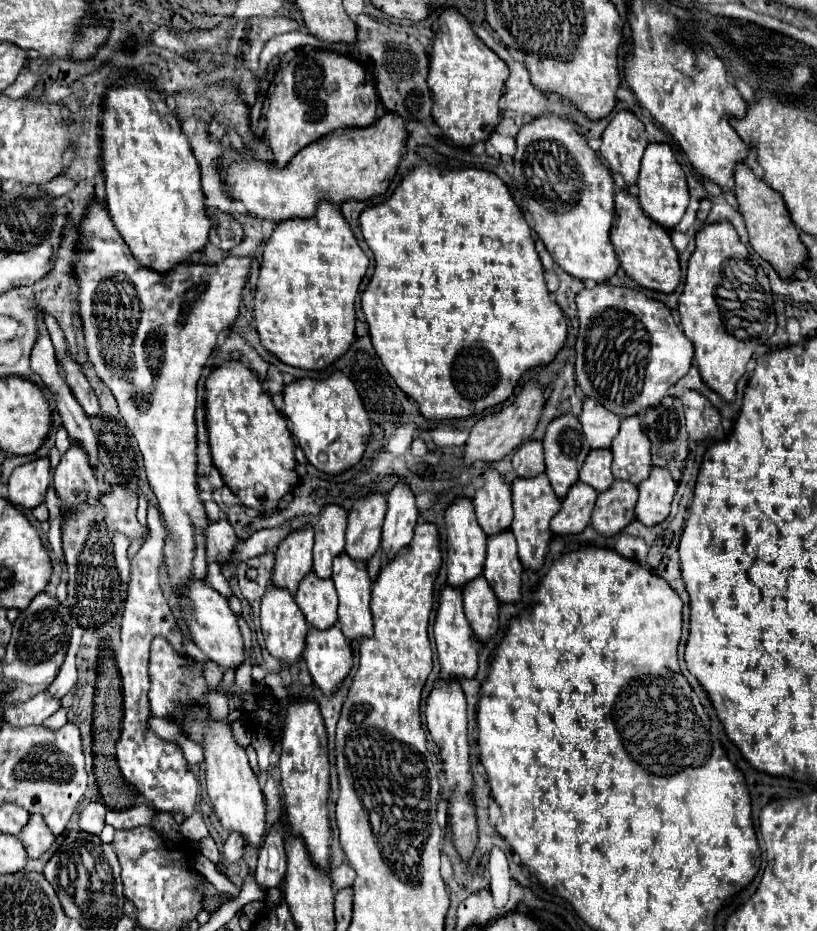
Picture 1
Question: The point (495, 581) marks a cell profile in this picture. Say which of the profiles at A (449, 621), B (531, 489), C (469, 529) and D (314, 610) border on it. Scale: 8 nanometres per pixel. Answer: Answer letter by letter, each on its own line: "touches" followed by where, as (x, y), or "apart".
A: apart
B: touches (517, 548)
C: touches (485, 554)
D: apart

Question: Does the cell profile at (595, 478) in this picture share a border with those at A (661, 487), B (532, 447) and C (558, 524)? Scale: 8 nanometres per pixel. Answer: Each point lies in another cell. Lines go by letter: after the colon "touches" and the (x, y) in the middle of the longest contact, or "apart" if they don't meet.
A: apart
B: apart
C: touches (588, 485)

